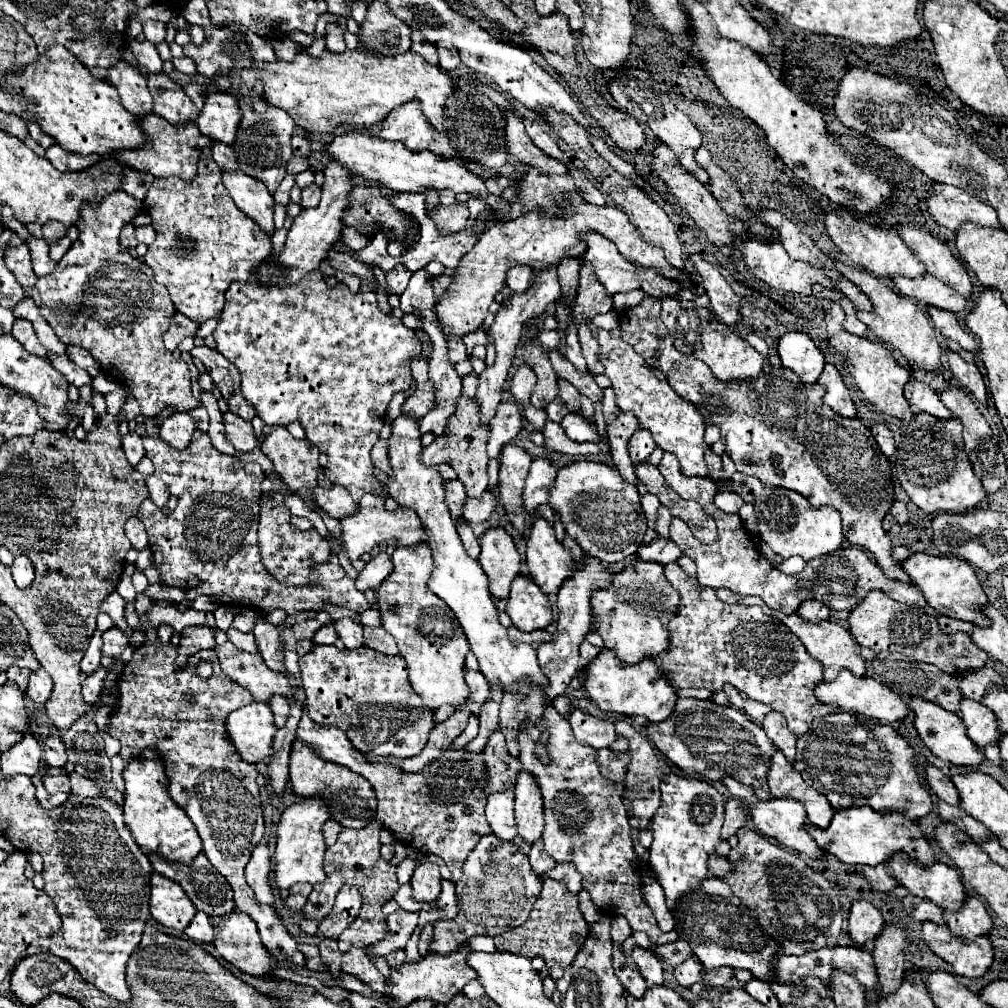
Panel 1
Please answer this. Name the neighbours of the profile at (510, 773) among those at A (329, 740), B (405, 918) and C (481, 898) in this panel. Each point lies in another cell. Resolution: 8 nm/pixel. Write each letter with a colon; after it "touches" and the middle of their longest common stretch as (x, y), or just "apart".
A: touches (485, 775)
B: apart
C: apart

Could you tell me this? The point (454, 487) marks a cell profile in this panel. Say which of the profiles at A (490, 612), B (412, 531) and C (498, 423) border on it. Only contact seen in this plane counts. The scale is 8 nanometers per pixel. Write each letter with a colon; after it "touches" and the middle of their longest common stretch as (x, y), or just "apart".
A: touches (446, 503)
B: apart
C: apart

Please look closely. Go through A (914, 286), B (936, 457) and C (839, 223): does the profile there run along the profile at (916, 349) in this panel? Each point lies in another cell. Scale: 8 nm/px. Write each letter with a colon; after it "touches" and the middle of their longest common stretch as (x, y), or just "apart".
A: touches (899, 292)
B: apart
C: touches (869, 273)

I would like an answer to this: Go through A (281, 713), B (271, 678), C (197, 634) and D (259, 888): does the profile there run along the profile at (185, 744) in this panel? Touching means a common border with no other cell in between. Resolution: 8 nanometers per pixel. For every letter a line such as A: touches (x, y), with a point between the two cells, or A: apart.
A: apart
B: touches (230, 677)
C: touches (188, 657)
D: touches (246, 879)

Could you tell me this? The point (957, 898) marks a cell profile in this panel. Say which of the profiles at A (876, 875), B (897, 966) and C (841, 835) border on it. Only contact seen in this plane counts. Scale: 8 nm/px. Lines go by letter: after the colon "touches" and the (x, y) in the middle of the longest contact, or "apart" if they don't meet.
A: touches (891, 874)
B: apart
C: touches (910, 858)

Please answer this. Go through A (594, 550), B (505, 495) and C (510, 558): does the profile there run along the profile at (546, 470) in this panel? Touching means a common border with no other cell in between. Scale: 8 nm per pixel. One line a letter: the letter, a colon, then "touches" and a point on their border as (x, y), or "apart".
A: touches (551, 486)
B: touches (522, 491)
C: apart

